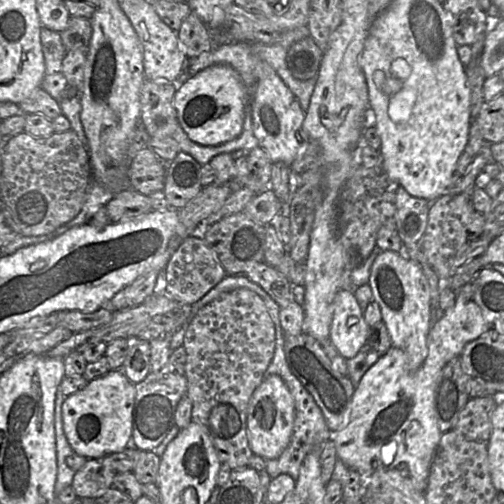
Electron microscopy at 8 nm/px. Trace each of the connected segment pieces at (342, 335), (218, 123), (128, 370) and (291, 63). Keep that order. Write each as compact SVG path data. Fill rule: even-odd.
M339 290L333 302L329 339L345 359L356 356L367 342L369 328L353 291Z
M217 64L186 80L176 90L173 105L179 125L192 141L203 146L217 146L241 134L248 101L248 89L240 75L228 65Z
M136 336L125 339L128 340L128 354L120 369L132 383L137 384L151 372L150 341Z
M307 36L289 46L286 64L294 78L305 81L317 77L322 55L315 40Z

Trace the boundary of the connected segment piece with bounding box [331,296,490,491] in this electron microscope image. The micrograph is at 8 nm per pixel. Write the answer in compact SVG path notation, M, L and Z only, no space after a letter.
M457 296L455 304L444 311L443 317L432 325L427 338L428 355L418 370L410 371L407 368L407 357L404 351L392 346L366 371L356 385L346 424L332 433L331 437L336 446L337 457L363 476L363 487L366 477L371 477L375 471L376 464L385 468L396 468L398 463L406 462L410 469L409 477L414 486L420 491L425 491L431 463L442 436L435 410L435 391L442 369L448 361L462 353L467 343L479 338L489 329L479 306L473 300Z

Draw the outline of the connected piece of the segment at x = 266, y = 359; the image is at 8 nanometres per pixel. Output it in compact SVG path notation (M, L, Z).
M246 288L221 294L202 307L189 322L183 347L187 353L185 372L187 395L192 401L192 421L207 430L221 463L228 464L232 470L248 466L254 454L248 440L248 404L253 392L264 380L275 351L275 325L264 301Z

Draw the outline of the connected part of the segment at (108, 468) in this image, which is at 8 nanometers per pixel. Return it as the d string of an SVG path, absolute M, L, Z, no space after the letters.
M103 458L88 459L73 479L72 488L78 498L95 500L113 487L116 472L111 465L104 463Z

